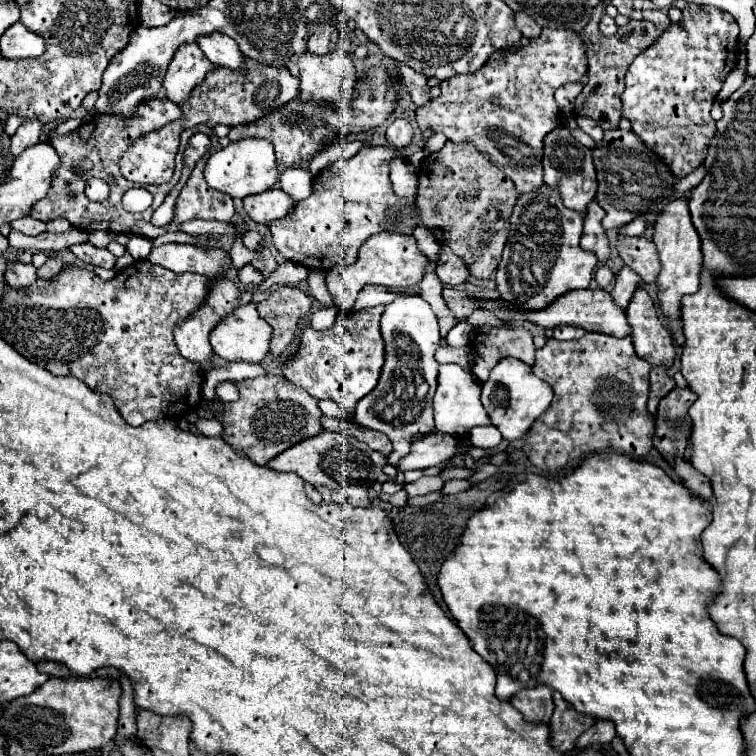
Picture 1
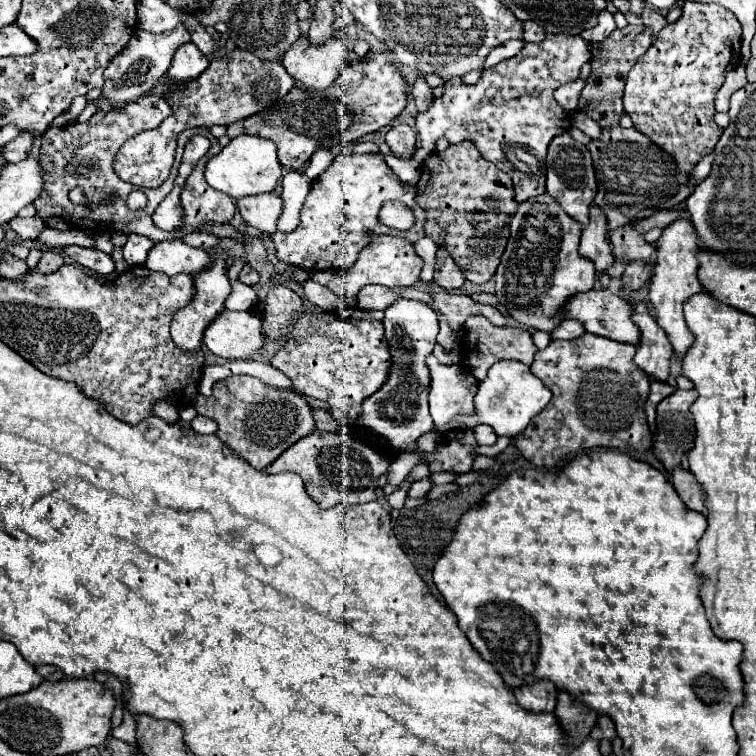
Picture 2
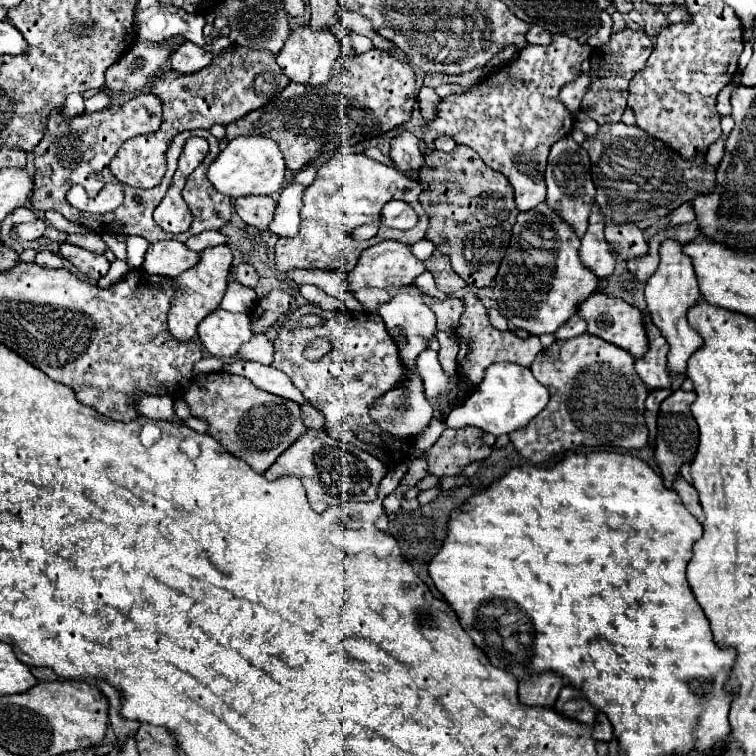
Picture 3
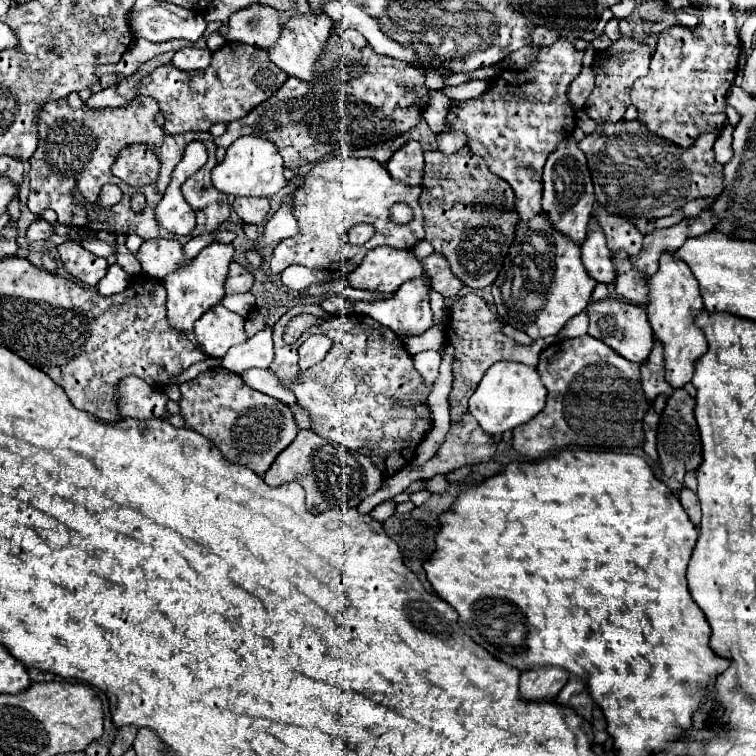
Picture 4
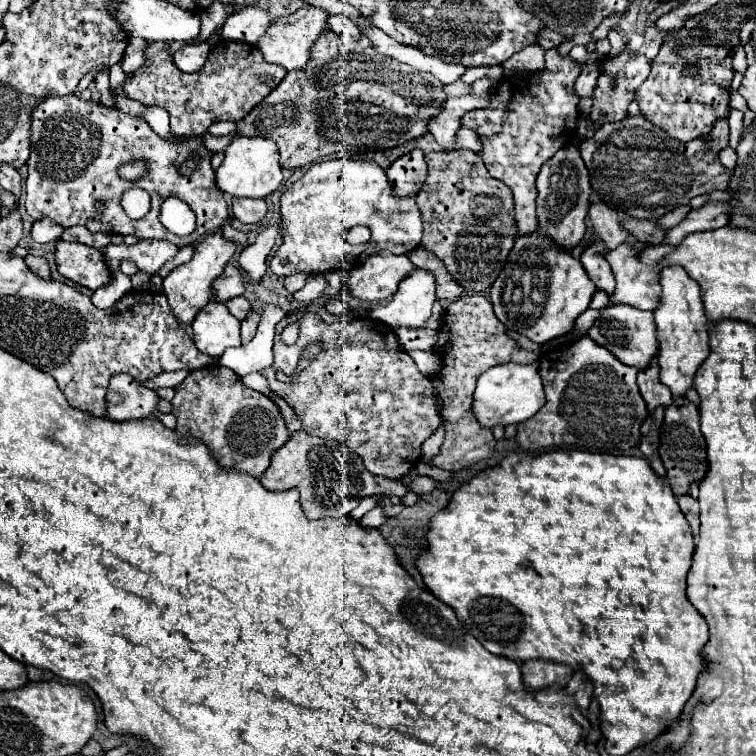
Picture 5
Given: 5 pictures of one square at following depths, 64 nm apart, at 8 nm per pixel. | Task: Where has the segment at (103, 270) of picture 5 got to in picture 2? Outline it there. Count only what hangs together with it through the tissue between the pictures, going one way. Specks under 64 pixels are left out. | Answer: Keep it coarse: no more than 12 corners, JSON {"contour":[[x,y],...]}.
{"contour":[[66,246],[64,254],[94,274],[108,276],[114,260],[102,250]]}

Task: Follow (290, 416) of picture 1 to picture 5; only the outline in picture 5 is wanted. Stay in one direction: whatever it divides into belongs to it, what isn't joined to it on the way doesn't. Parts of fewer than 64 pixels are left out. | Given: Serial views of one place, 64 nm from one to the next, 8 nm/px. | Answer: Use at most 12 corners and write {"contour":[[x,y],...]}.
{"contour":[[220,364],[176,386],[174,432],[256,478],[290,438],[278,406]]}

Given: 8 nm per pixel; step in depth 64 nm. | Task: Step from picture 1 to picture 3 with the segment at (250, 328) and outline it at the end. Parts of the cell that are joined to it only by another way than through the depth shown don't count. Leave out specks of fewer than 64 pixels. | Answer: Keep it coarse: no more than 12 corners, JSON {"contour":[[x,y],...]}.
{"contour":[[222,308],[198,326],[202,346],[230,358],[252,338],[248,314]]}

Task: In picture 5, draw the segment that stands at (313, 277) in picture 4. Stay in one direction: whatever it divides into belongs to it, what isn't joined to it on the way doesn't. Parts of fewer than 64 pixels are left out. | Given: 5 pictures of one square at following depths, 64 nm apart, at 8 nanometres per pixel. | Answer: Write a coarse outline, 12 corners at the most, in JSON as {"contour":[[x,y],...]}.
{"contour":[[306,274],[284,278],[284,288],[292,294],[306,282]]}

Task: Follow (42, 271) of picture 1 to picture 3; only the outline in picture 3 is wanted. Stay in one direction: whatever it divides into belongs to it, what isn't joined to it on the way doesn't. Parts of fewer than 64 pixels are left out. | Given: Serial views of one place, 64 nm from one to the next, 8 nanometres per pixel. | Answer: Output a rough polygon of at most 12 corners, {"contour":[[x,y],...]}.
{"contour":[[40,250],[34,262],[44,268],[62,268],[58,254]]}

